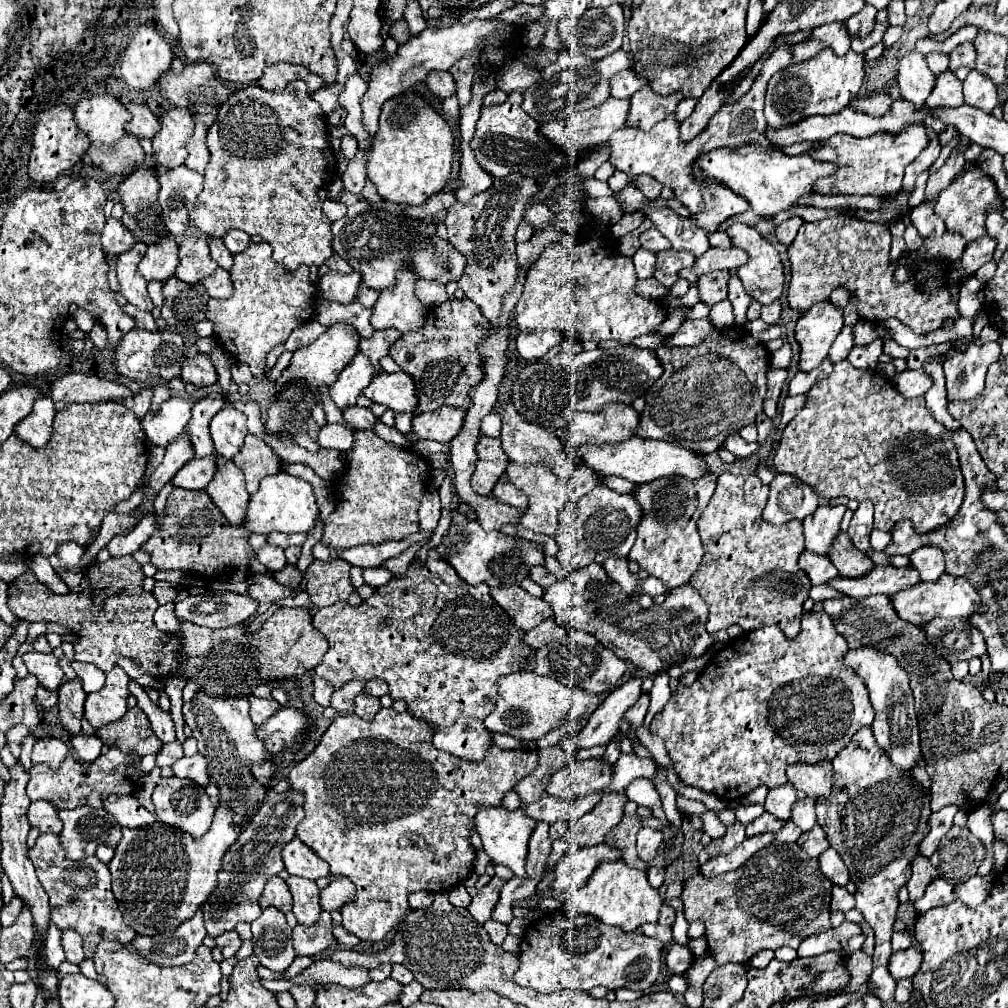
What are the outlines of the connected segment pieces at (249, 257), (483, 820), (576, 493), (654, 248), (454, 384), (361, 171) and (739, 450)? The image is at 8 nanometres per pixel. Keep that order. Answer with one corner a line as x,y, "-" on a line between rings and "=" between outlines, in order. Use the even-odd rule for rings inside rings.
250,243
244,253
238,253
234,257
234,267
230,271
232,283
234,283
234,295
230,299
210,299
208,301
208,319
214,321
214,335
216,339
234,355
236,361
248,363
254,377
264,373
266,355
276,347
286,343
288,335
294,327
302,325
310,313
314,311
314,283
310,281
308,267
300,267
294,273
288,273
280,263
272,261
272,247
268,243
=
482,807
476,813
476,829
478,829
480,837
482,837
484,851
488,853
492,863
500,863
500,865
510,867
516,877
524,877
526,875
528,839
532,835
534,827
536,827
536,821
528,819
528,815
524,815
524,809
506,811
502,807
=
576,457
572,459
576,465
576,471
572,473
570,479
560,479
546,463
538,463
538,465
518,465
518,463
508,463
506,475
510,479
510,483
514,487
518,487
520,491
524,491
524,495
528,497
528,509
524,511
524,515
520,517
520,525
526,529
532,529
534,533
542,533
548,537
556,537
558,535
558,515
564,513
568,507
574,507
574,501
586,493
590,493
594,487
604,485
602,477
598,471
590,471
588,465
584,465
584,459
=
656,227
646,229
644,233
640,233
638,241
640,241
640,247
642,247
642,249
648,249
648,251
652,251
652,253
660,253
660,251
668,251
668,249
670,249
668,239
664,239
664,237
660,235
660,231
656,231
=
446,301
428,309
426,323
418,333
404,335
390,347
390,357
408,373
418,389
418,411
436,411
442,405
468,409
468,391
484,379
484,357
478,351
490,323
480,315
480,309
470,301
=
358,151
358,155
354,159
350,159
342,181
344,181
344,189
358,195
364,187
364,175
366,175
366,159
362,157
362,153
=
732,433
732,435
724,441
724,447
726,447
736,459
740,459
740,461
756,455
758,449
760,449
758,443
746,443
738,433

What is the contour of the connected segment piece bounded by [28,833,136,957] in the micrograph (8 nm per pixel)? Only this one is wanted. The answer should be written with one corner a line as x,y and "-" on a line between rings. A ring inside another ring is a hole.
42,833
38,835
34,847
28,849
28,857
36,869
38,881
50,897
52,923
60,929
72,929
84,939
86,957
94,955
100,939
116,939
120,943
130,943
136,933
122,921
118,903
110,889
110,871
96,857
86,857
82,861
68,861
64,849
60,847
60,835

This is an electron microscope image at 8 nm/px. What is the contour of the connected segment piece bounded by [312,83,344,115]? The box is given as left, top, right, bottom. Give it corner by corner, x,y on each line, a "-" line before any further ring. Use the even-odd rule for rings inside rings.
332,83
332,85
326,85
326,87
322,87
320,91
316,91
316,93
312,95
312,99
314,99
316,103
320,103
324,115
330,115
330,113
338,107
338,95
342,93
342,89
344,89
342,85

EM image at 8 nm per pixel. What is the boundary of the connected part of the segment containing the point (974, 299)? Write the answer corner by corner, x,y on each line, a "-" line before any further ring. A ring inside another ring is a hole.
975,277
967,278
959,291
958,308
962,317
976,315
984,305
984,285

